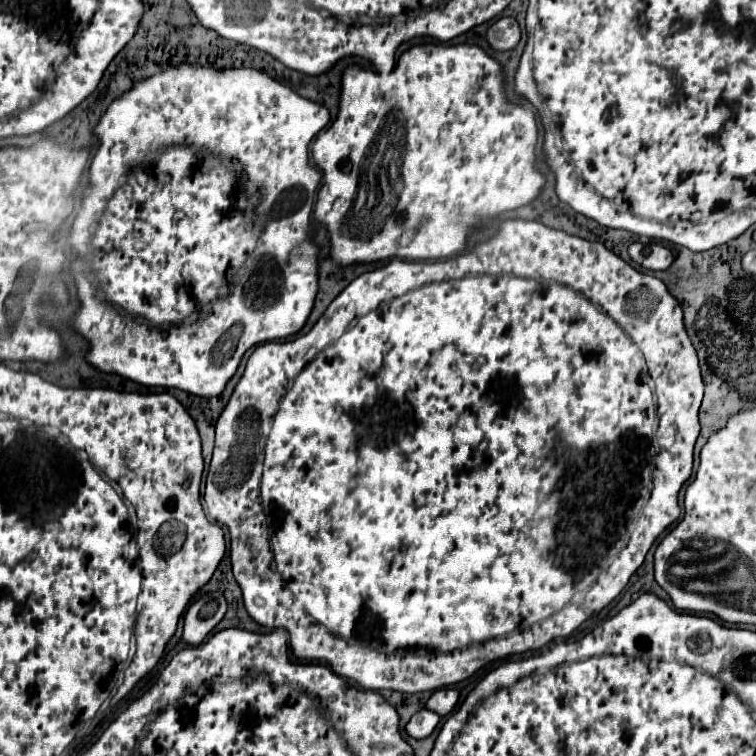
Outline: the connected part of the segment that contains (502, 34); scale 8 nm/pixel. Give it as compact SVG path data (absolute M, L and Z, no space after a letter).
M501 17L487 31L487 41L497 51L513 49L521 39L521 27L515 17Z

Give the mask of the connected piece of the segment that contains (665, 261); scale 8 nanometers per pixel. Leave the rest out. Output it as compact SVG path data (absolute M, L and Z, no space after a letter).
M657 241L651 243L631 243L629 245L631 259L643 269L665 271L673 263L673 253Z

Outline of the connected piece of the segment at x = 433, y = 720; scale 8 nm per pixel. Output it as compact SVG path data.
M421 709L419 713L415 713L411 717L411 721L407 723L405 731L413 739L425 739L425 737L429 737L433 733L433 729L437 727L437 723L439 723L439 715L437 713L431 713L427 709Z

